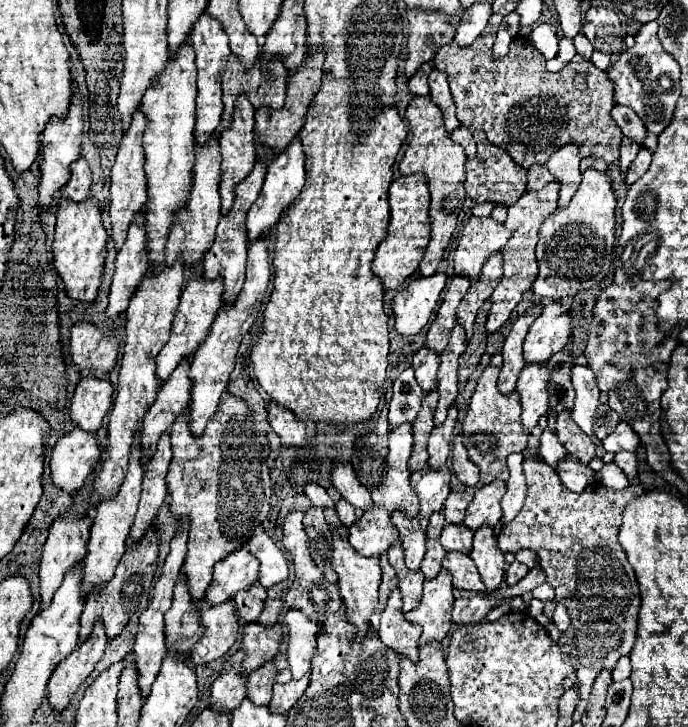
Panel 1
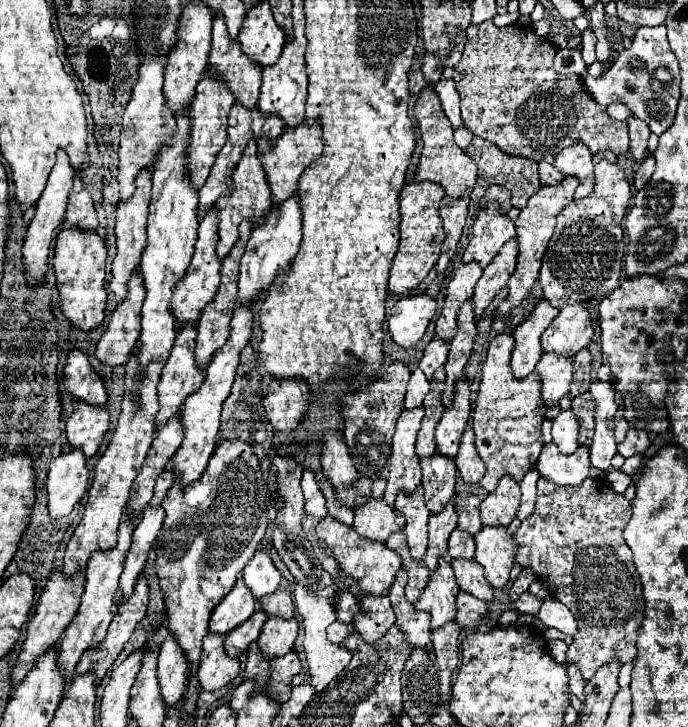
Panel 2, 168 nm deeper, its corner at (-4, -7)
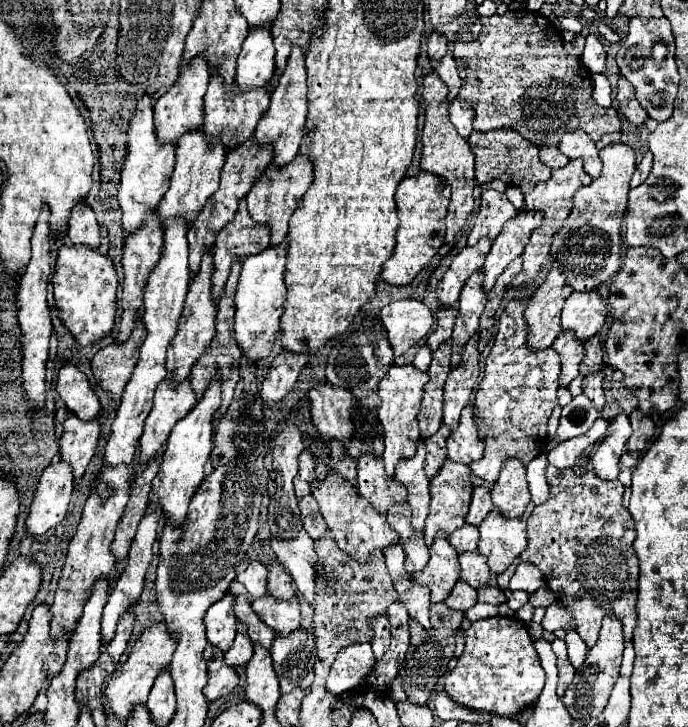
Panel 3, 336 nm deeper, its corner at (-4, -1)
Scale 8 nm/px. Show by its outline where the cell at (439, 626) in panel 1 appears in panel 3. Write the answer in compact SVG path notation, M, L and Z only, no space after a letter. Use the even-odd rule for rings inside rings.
M435 538L429 552L431 560L427 568L419 574L413 574L411 580L419 586L427 586L431 590L431 604L439 604L447 600L453 586L459 582L461 566L457 562L457 552L447 538Z

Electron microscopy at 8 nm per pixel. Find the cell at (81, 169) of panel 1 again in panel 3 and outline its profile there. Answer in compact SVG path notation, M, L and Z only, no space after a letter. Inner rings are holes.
M87 202L73 206L67 236L71 238L71 242L85 242L91 248L99 246L99 224L95 212L87 206Z

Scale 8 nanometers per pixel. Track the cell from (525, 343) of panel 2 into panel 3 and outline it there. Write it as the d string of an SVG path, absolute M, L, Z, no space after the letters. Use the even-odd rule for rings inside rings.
M557 262L553 263L545 282L533 292L525 310L527 324L527 346L533 352L545 350L551 346L559 330L559 316L563 302L573 294L571 286L567 286L565 275Z

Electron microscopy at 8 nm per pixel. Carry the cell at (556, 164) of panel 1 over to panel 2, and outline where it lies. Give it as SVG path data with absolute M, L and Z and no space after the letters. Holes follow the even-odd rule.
M573 144L565 150L561 150L555 158L555 168L561 170L567 176L577 176L581 180L575 198L585 198L593 186L595 186L595 174L593 174L593 160L591 152L585 144Z

